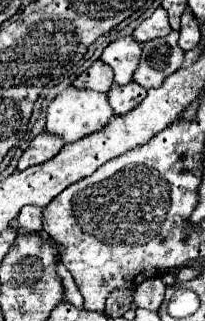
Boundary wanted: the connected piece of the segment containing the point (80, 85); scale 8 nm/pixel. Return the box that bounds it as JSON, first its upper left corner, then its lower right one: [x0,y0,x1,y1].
[73,61,113,93]

